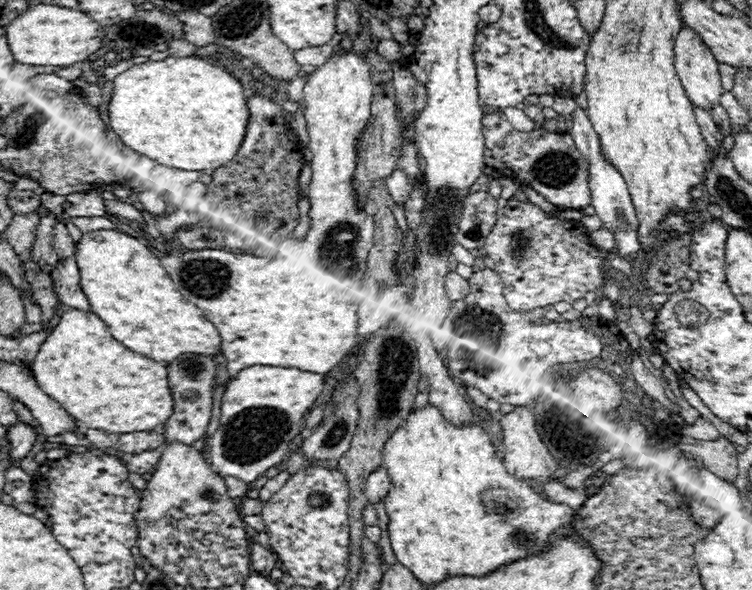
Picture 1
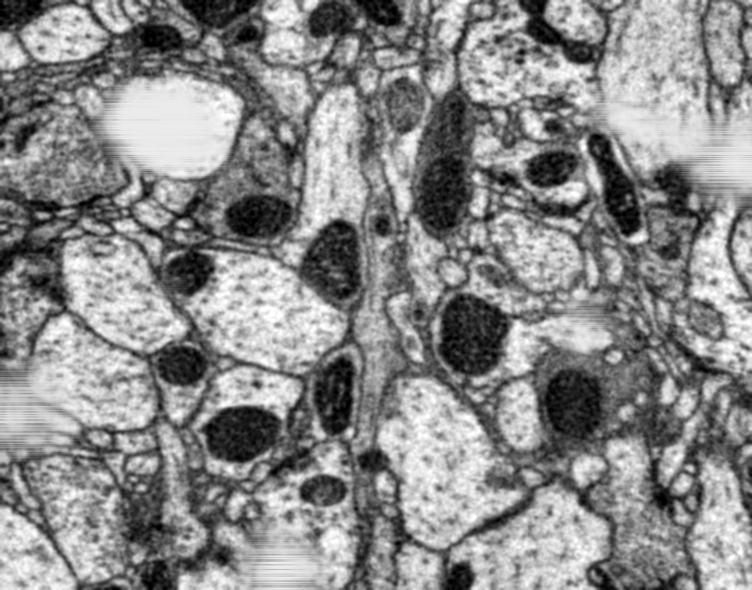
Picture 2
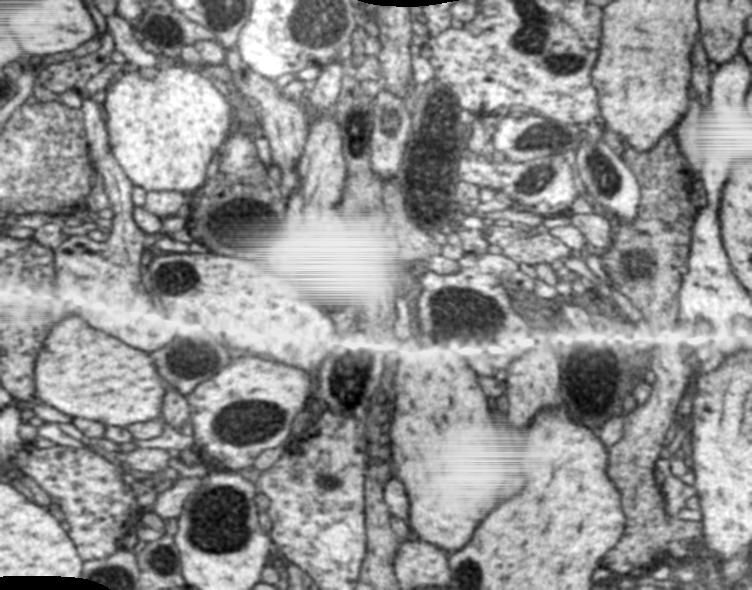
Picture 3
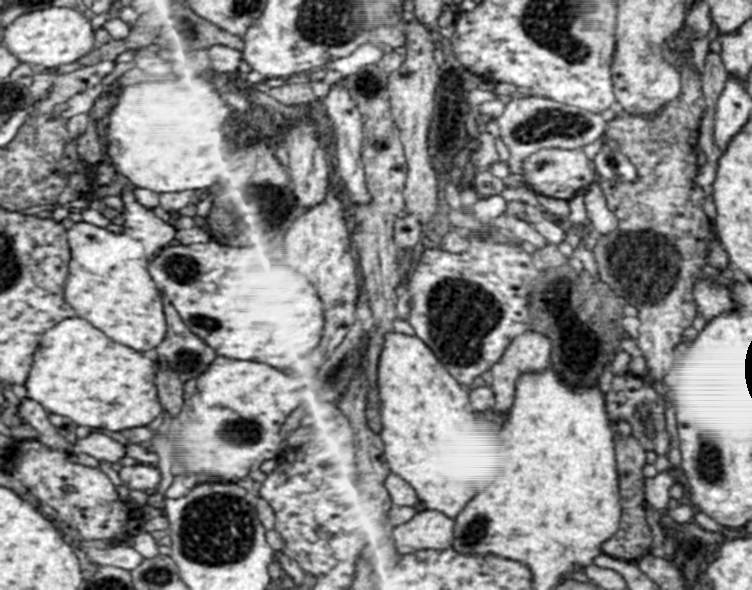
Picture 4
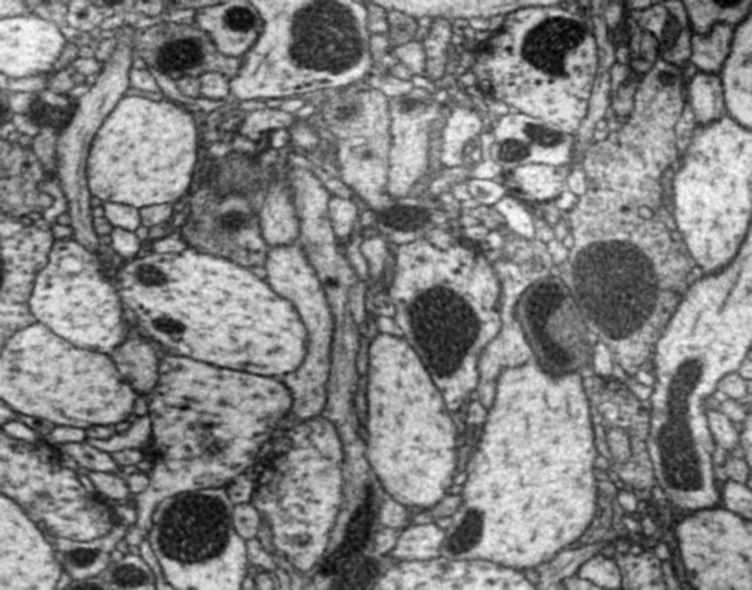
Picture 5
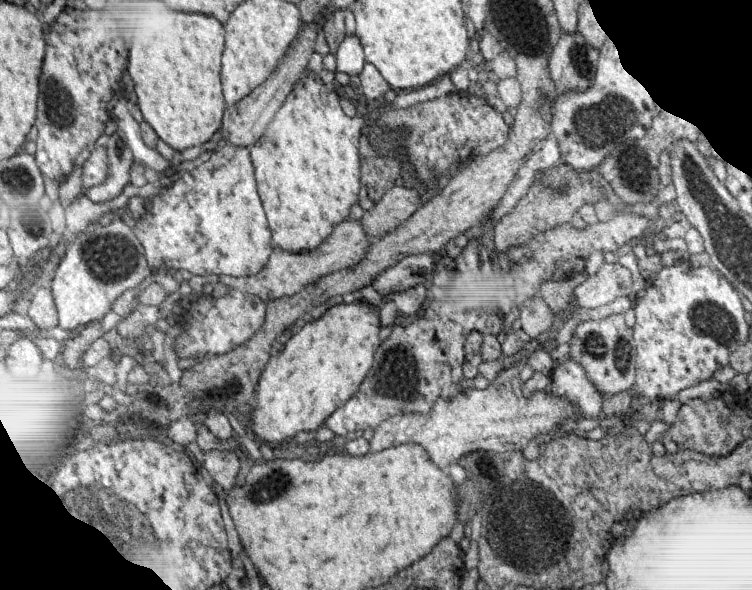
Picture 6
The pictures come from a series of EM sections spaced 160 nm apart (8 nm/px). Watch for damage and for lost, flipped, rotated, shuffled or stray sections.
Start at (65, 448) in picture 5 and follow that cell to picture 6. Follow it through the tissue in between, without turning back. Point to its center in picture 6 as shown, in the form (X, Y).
(120, 157)

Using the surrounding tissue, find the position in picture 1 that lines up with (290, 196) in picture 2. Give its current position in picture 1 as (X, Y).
(294, 196)

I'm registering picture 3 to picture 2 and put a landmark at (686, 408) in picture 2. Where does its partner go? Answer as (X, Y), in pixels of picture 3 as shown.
(697, 412)

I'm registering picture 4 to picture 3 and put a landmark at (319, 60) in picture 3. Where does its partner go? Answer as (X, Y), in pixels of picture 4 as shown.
(331, 54)

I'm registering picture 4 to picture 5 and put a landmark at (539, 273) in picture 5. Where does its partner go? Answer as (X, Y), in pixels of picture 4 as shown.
(563, 261)

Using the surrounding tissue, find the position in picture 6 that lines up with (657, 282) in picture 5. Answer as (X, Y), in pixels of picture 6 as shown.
(554, 560)

